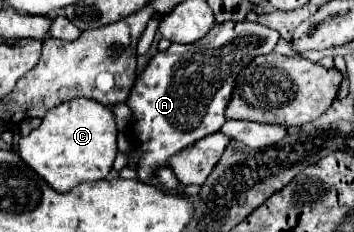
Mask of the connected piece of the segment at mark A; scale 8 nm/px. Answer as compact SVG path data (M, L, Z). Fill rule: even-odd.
M222 22L216 24L204 38L200 38L194 44L172 44L166 52L158 52L150 64L146 66L146 70L138 76L134 90L130 92L128 98L128 106L134 112L132 118L132 126L130 126L130 140L134 150L128 154L128 158L132 156L140 156L140 164L138 164L138 180L148 182L152 172L158 166L166 166L168 156L180 152L182 148L186 148L188 144L214 134L222 128L222 124L226 122L224 118L224 110L230 102L230 74L238 74L238 70L242 66L246 66L252 58L260 56L260 54L270 54L276 46L276 42L280 40L280 34L268 26L262 26L258 22Z

